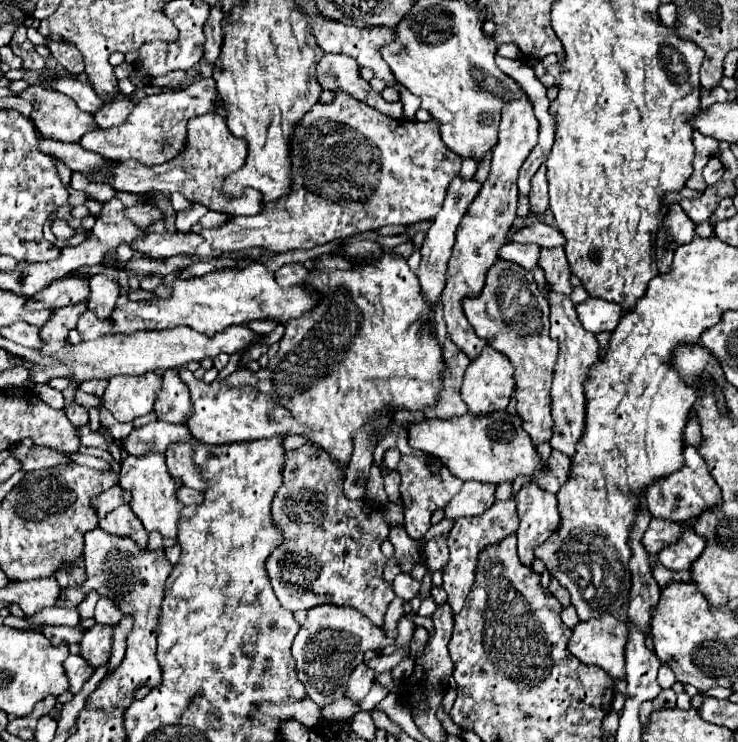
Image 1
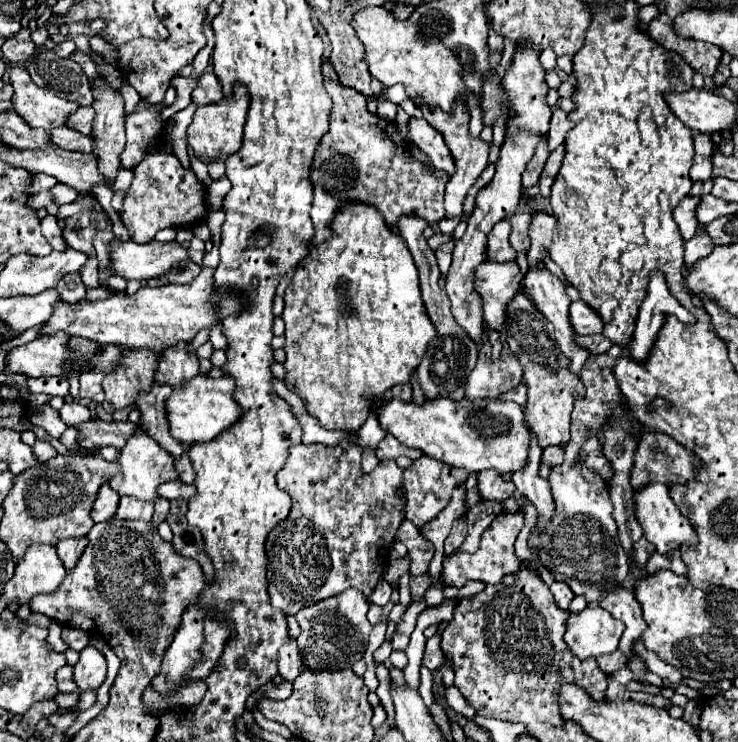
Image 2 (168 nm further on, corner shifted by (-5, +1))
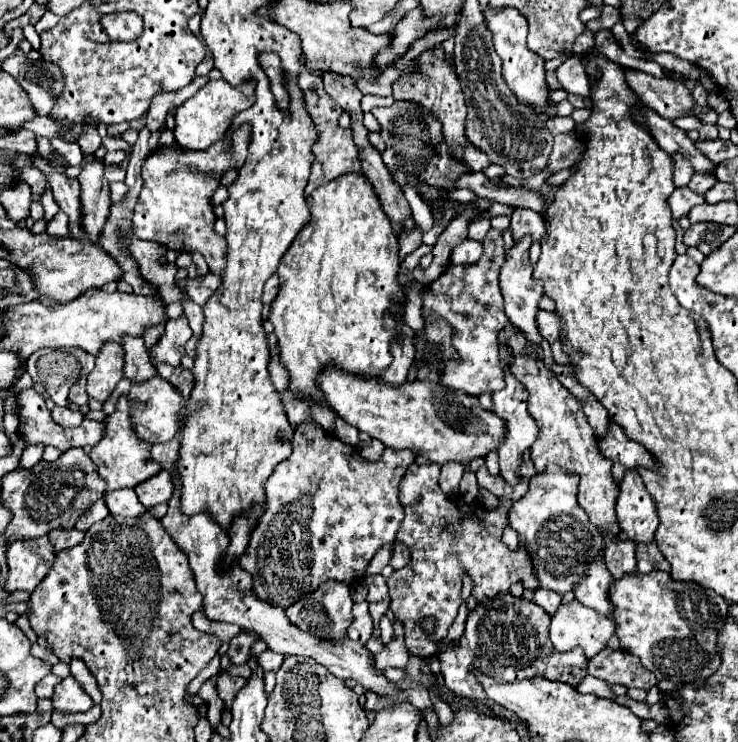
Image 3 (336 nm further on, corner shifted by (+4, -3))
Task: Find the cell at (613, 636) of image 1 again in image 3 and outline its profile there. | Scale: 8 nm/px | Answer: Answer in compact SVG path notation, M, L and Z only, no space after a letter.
M576 599L568 605L560 605L552 615L550 641L560 651L566 653L574 647L582 647L586 657L594 657L606 647L608 639L614 635L614 621L590 607L584 607Z

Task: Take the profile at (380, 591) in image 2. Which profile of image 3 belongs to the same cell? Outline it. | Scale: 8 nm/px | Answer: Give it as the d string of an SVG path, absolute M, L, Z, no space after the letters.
M356 603L354 609L352 609L352 615L354 615L354 621L352 625L348 627L346 635L350 639L356 639L356 641L368 641L372 637L372 617L368 613L368 603Z

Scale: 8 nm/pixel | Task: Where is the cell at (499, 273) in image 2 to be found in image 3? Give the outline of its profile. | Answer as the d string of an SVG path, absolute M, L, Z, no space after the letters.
M490 229L482 245L484 253L478 263L448 267L422 293L422 315L438 315L452 325L452 347L460 355L460 359L448 359L444 363L442 383L452 389L462 389L468 395L494 393L504 383L504 371L498 359L498 333L508 325L498 287L498 271L504 259L502 231Z

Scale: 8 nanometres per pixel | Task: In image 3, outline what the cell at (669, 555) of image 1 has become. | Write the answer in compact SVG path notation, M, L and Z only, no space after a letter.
M626 471L620 483L616 515L622 533L638 543L650 543L658 527L656 503L636 471Z

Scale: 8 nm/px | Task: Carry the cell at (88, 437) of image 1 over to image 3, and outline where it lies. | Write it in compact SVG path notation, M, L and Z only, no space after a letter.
M30 445L20 455L20 469L32 469L42 459L44 447L42 445Z

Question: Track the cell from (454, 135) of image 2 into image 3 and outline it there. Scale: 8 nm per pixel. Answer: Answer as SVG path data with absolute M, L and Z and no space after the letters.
M432 47L428 51L424 51L418 57L418 67L414 71L402 73L394 83L392 83L392 97L394 99L406 99L406 101L414 101L414 103L422 103L424 107L430 107L440 123L442 123L442 131L446 135L446 139L454 139L454 143L462 143L462 147L466 147L466 165L472 167L472 171L484 171L488 167L488 157L472 147L472 143L466 139L462 125L466 123L466 103L464 103L464 93L460 89L460 81L452 69L452 65L446 61L444 49Z

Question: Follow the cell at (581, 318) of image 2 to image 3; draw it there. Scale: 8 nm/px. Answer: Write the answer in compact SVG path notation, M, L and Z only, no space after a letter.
M538 311L536 315L536 327L540 331L540 335L548 341L548 343L554 343L558 339L558 317L554 313L548 313L548 311Z

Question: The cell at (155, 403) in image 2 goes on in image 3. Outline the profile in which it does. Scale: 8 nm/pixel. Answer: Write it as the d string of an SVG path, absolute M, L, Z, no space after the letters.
M124 335L122 347L124 347L124 377L128 377L132 383L138 383L156 375L156 369L150 361L142 337Z

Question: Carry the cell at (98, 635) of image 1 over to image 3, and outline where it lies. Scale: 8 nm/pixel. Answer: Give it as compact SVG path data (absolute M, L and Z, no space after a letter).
M72 677L62 679L62 683L54 687L54 695L50 701L54 711L58 713L78 713L78 711L88 711L92 707L92 699Z

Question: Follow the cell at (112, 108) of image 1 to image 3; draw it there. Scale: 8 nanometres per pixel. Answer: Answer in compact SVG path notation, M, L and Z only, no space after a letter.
M34 117L32 121L22 123L20 129L30 129L32 133L42 135L42 137L48 137L48 139L50 137L60 137L60 131L62 131L60 123L54 121L54 119L50 119L50 117Z

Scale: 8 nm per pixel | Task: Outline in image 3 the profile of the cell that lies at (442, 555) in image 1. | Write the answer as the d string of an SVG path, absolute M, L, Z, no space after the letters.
M396 541L396 543L394 543L394 547L392 547L390 565L392 565L394 569L402 569L406 563L410 563L410 553L408 553L408 547Z

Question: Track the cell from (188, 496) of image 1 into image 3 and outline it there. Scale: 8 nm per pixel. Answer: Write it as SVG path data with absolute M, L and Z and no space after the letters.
M162 469L158 475L146 479L138 487L134 487L134 491L138 495L138 501L146 509L150 509L158 503L166 503L172 495L172 475L166 469Z

